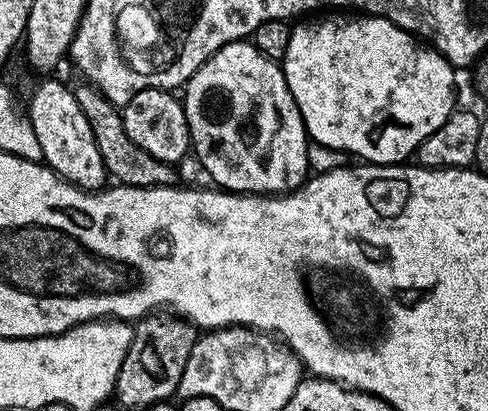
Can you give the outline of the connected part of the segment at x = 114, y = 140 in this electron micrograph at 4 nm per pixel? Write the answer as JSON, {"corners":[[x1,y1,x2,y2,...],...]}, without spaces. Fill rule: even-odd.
{"corners":[[87,82,75,85,74,91,78,106,82,106,82,114,86,114,86,122,90,122,90,130,94,130,94,142,98,142,103,164,119,185,127,188,173,187,179,181,177,169,173,165,154,158,136,143,130,142,124,125,124,113,117,105,111,104,99,90]]}

